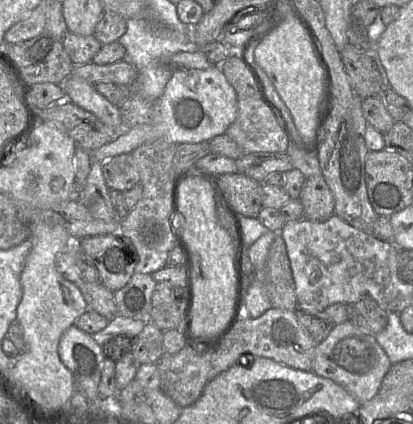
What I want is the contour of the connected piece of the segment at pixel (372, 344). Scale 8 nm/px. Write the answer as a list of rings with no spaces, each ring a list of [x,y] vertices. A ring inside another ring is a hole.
[[[347,320],[334,325],[327,338],[317,344],[311,371],[342,386],[360,405],[364,405],[376,396],[391,366],[388,356],[375,338]]]

